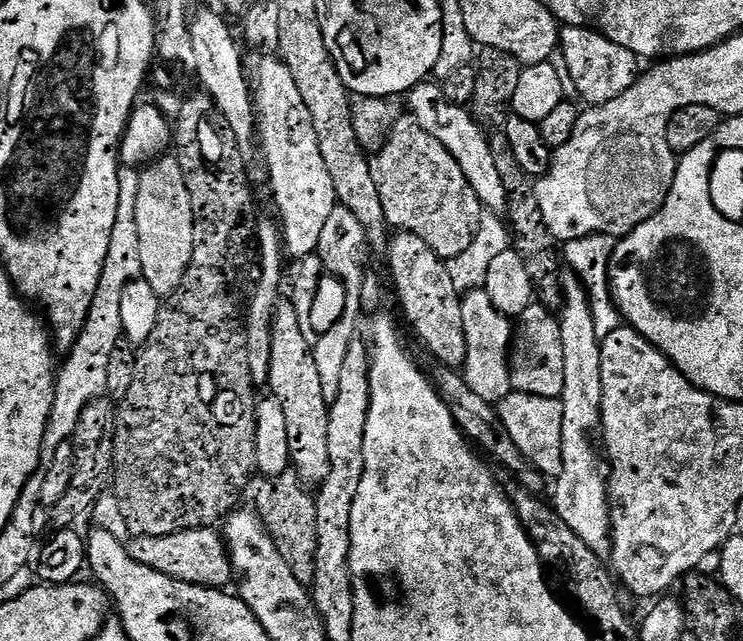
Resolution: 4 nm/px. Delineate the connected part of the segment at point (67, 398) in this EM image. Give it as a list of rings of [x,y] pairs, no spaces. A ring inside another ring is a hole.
[[[122,166],[118,174],[119,200],[115,211],[115,222],[110,234],[110,246],[107,250],[103,272],[100,277],[104,284],[98,284],[91,306],[84,318],[83,328],[76,336],[72,347],[67,351],[64,364],[60,368],[58,378],[55,377],[55,398],[49,405],[47,424],[41,431],[41,447],[45,451],[53,451],[67,443],[77,429],[78,418],[82,410],[92,400],[103,397],[108,390],[106,367],[110,362],[110,354],[121,345],[123,339],[121,296],[123,286],[118,278],[118,253],[135,256],[138,252],[137,219],[134,218],[134,205],[137,201],[137,186],[140,181],[137,169]]]

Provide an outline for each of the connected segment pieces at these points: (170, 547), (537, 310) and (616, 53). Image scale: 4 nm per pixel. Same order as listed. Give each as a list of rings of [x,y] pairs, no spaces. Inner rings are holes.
[[[191,528],[190,530],[182,530],[174,534],[166,534],[165,536],[132,536],[127,541],[126,547],[130,558],[134,558],[134,562],[142,562],[142,566],[150,566],[150,570],[158,570],[162,574],[166,574],[175,580],[181,580],[187,584],[201,584],[204,588],[227,589],[228,583],[233,583],[234,571],[232,562],[226,555],[225,545],[222,543],[222,536],[219,531],[207,528]]]
[[[533,302],[518,317],[511,341],[508,361],[509,382],[518,392],[542,398],[559,398],[562,394],[562,354],[559,346],[559,319],[543,305]]]
[[[561,27],[558,56],[564,59],[562,68],[571,87],[572,84],[576,87],[577,94],[588,106],[610,102],[618,94],[630,90],[630,86],[638,78],[638,71],[636,72],[638,57],[630,50],[626,50],[626,46],[618,46],[618,42],[610,42],[610,38],[606,38],[593,28]]]

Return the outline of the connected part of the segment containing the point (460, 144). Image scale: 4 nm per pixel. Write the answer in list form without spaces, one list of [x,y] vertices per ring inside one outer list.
[[[428,80],[416,84],[407,93],[407,100],[411,110],[409,113],[412,115],[413,120],[422,130],[428,132],[450,152],[452,158],[460,166],[464,178],[466,178],[472,190],[476,192],[476,196],[483,204],[483,207],[490,212],[503,211],[505,209],[505,190],[494,165],[490,148],[491,143],[489,137],[486,138],[482,132],[484,131],[483,127],[471,111],[463,105],[447,101],[440,86]]]

